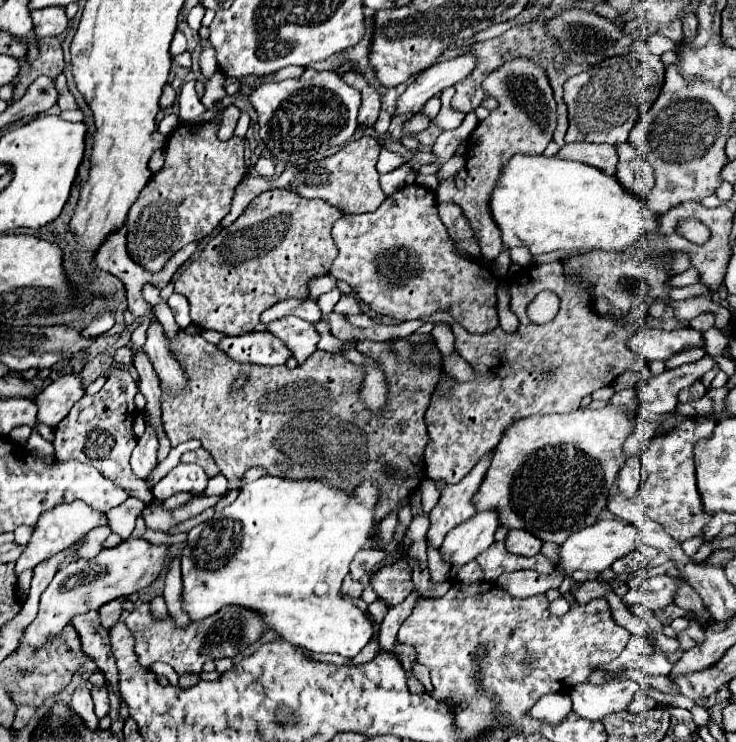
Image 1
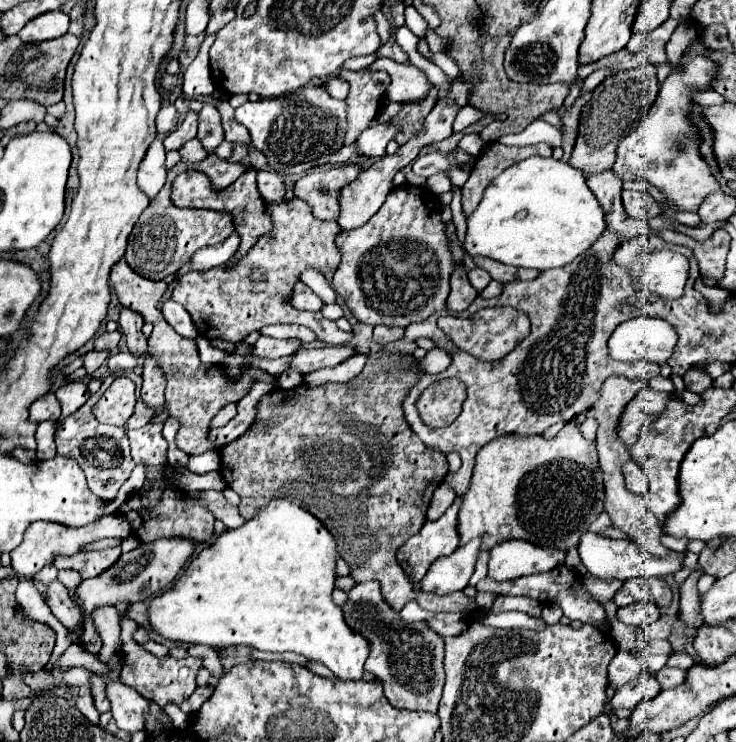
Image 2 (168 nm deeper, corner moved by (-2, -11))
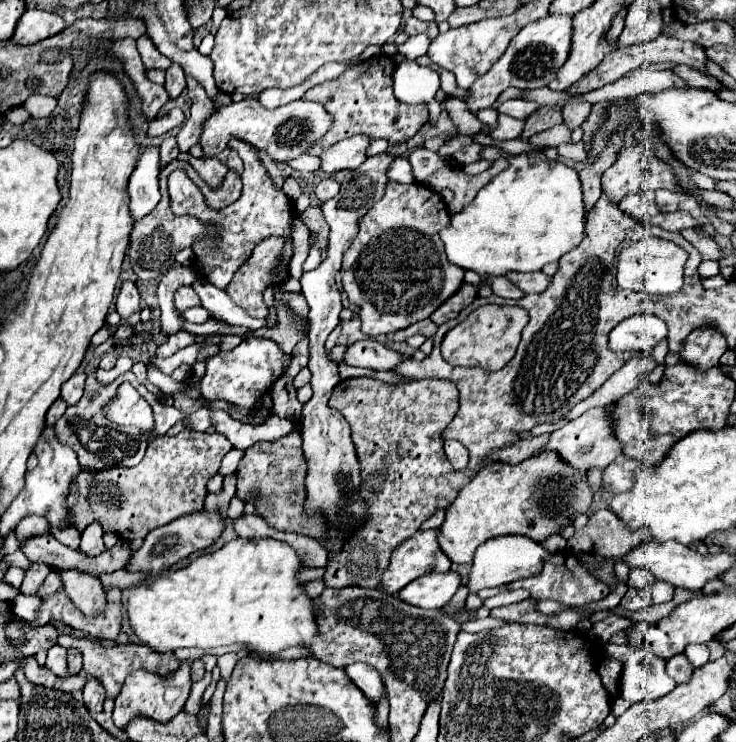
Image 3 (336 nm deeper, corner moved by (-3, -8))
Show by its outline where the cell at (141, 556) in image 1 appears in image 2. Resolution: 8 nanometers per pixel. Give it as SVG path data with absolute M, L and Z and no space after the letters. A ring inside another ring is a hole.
M158 539L152 543L142 543L134 551L122 553L120 559L100 575L82 579L80 585L76 585L74 589L74 601L82 607L86 615L92 615L92 611L96 611L102 605L132 605L136 601L146 601L160 593L178 575L178 571L188 561L192 551L194 545L184 539Z

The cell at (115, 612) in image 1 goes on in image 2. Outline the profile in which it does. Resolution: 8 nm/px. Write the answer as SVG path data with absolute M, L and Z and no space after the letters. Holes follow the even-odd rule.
M88 615L84 617L84 645L86 645L86 651L88 653L94 653L94 655L102 647L102 639L100 639L100 635L96 631L92 617Z

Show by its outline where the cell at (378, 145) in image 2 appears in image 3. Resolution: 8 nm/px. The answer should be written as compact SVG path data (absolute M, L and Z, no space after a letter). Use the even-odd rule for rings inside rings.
M353 136L353 138L339 140L337 144L329 146L319 156L321 160L319 170L325 174L335 174L339 170L353 170L367 160L365 156L367 146L369 146L369 140L365 140L365 136Z

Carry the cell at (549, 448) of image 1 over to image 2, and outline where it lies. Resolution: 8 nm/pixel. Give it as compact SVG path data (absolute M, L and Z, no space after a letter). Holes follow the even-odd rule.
M568 423L558 435L546 439L542 435L502 435L490 441L476 455L470 489L464 493L464 503L458 515L460 545L474 537L484 537L484 547L490 549L508 539L524 539L548 549L570 551L580 543L590 523L604 511L604 481L598 463L596 441L584 439L576 423Z

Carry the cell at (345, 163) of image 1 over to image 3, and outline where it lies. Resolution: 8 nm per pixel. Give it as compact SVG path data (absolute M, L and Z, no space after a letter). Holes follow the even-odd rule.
M325 178L325 180L321 180L321 184L315 186L315 196L317 196L317 200L321 204L331 200L337 192L339 192L339 184L335 180L331 180L331 178Z

